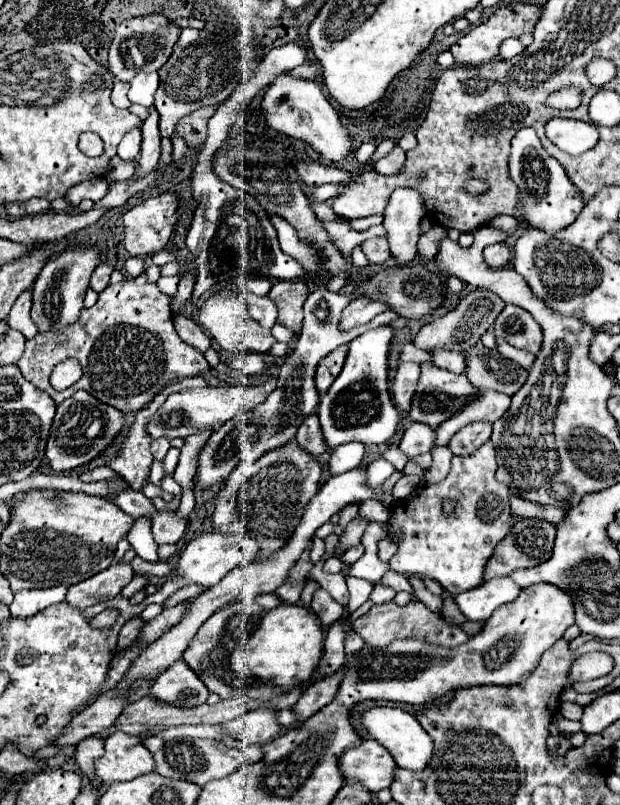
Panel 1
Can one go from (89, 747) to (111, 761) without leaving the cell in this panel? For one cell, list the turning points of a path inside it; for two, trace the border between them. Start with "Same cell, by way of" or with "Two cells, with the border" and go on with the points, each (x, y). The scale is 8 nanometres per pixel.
Two cells, with the border (105, 739), (105, 754), (101, 755), (101, 758), (98, 758), (96, 760), (95, 767), (97, 777), (100, 777), (105, 782), (106, 786)

